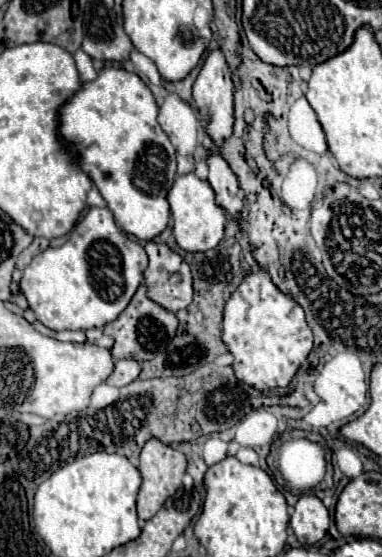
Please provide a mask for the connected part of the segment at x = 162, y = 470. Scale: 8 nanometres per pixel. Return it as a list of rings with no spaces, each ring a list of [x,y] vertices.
[[[151,438],[139,456],[139,472],[143,478],[143,484],[139,488],[139,496],[137,496],[137,516],[139,520],[149,520],[157,514],[157,510],[163,506],[163,502],[173,496],[177,492],[177,488],[181,486],[181,478],[185,474],[185,466],[187,460],[183,456],[183,452],[173,450],[171,446],[165,446],[163,442],[159,442],[157,438]]]

